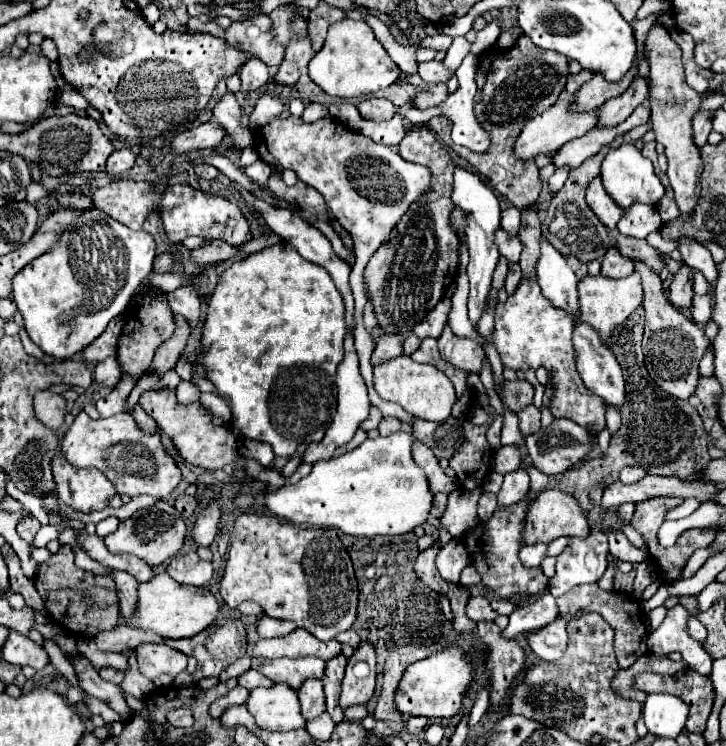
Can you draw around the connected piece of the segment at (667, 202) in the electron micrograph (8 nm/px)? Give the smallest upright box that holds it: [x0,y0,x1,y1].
[656,172,680,224]

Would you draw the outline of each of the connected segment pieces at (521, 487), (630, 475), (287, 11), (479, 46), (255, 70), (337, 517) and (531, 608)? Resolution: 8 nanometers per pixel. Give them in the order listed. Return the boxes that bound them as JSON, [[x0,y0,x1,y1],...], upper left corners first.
[[498,470,530,508],[619,466,646,484],[270,4,306,44],[471,20,500,55],[238,58,270,92],[266,432,434,538],[502,592,558,638]]

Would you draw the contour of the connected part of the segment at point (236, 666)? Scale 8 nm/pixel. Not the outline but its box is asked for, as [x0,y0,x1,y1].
[220,656,250,682]

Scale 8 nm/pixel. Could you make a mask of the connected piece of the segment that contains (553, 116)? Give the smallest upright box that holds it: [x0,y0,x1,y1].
[514,98,598,158]

